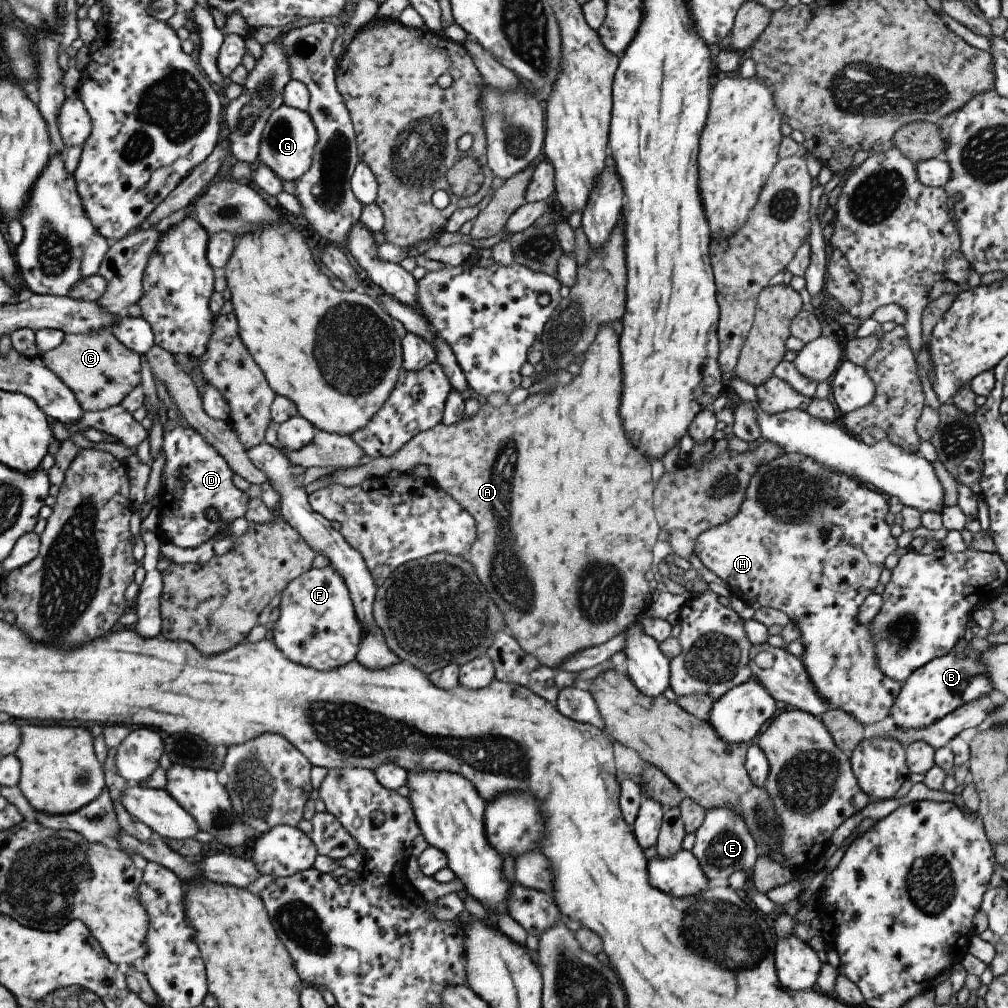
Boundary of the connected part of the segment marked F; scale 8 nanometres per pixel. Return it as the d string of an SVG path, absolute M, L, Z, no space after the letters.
M332 566L312 567L291 580L281 592L280 616L274 622L273 643L292 661L318 671L338 669L355 660L364 634L347 584Z

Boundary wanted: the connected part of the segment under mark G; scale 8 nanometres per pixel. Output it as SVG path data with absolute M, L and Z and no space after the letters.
M282 104L268 117L260 141L259 160L283 181L295 181L309 169L317 138L316 127L306 111Z

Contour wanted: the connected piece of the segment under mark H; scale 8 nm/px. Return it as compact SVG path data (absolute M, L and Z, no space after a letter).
M784 452L784 454L776 457L772 462L761 464L756 469L746 489L740 510L734 518L702 531L702 534L699 534L695 540L695 554L700 558L702 564L708 570L714 572L718 578L722 578L724 582L727 582L736 595L743 598L751 606L758 604L760 608L768 608L770 606L770 608L781 610L788 616L790 622L794 626L796 625L796 628L799 628L800 637L798 640L805 648L800 660L807 670L816 692L822 699L828 702L830 708L843 710L845 713L853 716L861 725L876 724L876 722L884 720L889 715L890 709L898 693L901 691L901 683L887 677L879 667L875 657L876 645L871 635L870 626L863 625L859 621L861 604L874 592L874 588L878 586L878 579L885 568L884 560L898 548L898 541L890 533L890 525L884 519L889 511L889 502L886 502L884 496L876 492L876 490L870 490L864 483L862 484L847 474L827 469L826 466L820 464L817 460L802 453Z

